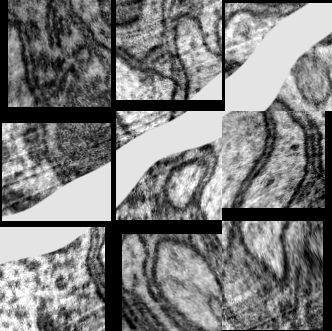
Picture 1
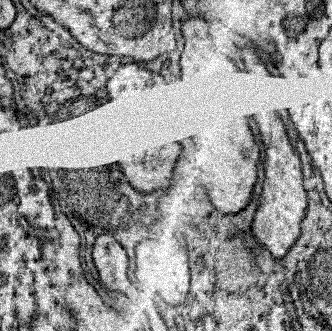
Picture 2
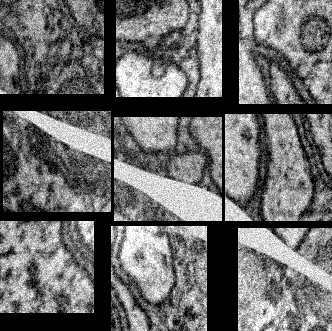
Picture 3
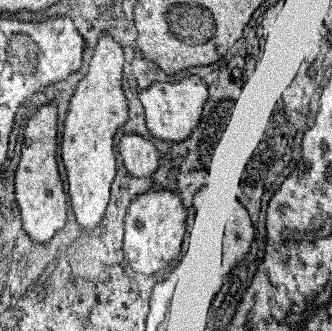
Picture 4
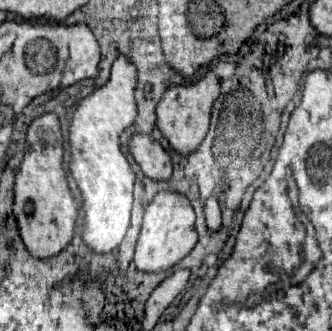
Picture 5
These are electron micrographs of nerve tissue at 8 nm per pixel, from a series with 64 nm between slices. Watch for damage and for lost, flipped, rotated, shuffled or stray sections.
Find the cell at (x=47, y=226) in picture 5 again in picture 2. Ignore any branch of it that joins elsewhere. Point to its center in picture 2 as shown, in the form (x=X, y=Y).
(x=281, y=208)

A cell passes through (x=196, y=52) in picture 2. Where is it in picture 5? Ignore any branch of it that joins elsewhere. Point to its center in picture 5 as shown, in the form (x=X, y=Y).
(x=105, y=177)

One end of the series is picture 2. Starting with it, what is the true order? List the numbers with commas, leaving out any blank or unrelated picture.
2, 3, 1, 4, 5

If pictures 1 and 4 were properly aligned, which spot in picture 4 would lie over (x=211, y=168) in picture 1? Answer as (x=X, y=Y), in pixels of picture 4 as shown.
(x=117, y=146)

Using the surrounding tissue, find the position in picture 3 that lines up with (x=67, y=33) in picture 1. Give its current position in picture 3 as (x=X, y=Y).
(x=63, y=38)

